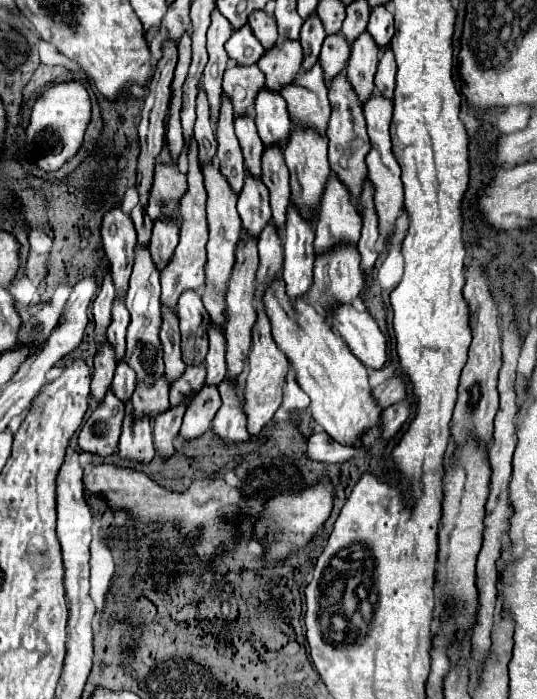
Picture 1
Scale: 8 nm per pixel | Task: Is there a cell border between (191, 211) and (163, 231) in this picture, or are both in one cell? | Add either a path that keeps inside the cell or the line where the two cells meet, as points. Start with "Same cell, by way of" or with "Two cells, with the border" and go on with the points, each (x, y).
Two cells, with the border (159, 273), (162, 273), (162, 270), (165, 270), (165, 267), (172, 261), (175, 247), (179, 242), (180, 224)

